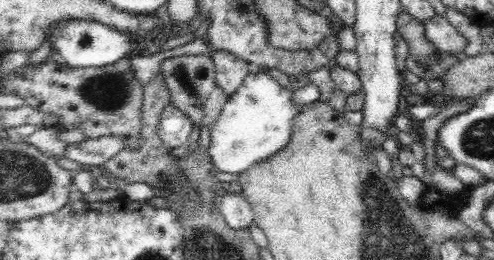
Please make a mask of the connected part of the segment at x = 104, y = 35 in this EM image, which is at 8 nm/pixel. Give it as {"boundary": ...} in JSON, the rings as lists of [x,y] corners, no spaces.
{"boundary":[[[69,20],[66,24],[60,25],[58,31],[51,39],[53,53],[61,55],[69,68],[101,68],[113,66],[113,63],[122,61],[135,52],[133,45],[127,35],[121,31],[116,31],[103,23],[93,20]]]}

